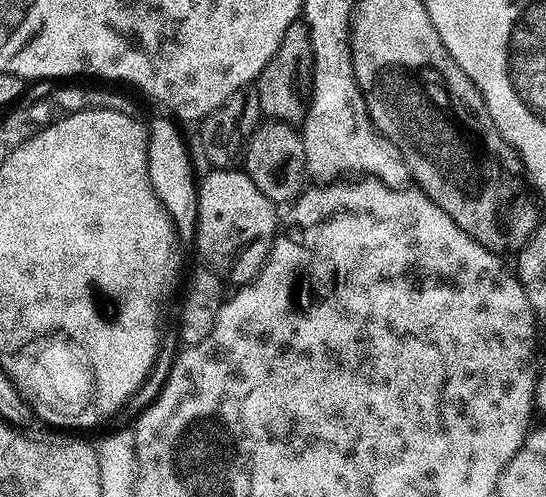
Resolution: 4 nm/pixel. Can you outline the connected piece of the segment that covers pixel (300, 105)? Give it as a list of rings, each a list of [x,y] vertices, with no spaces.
[[[297,19],[287,26],[287,34],[283,34],[283,42],[279,42],[279,50],[263,66],[258,74],[255,87],[259,94],[259,106],[262,117],[279,124],[304,125],[305,115],[309,113],[309,97],[313,90],[313,51],[309,41],[309,27],[304,19]]]

